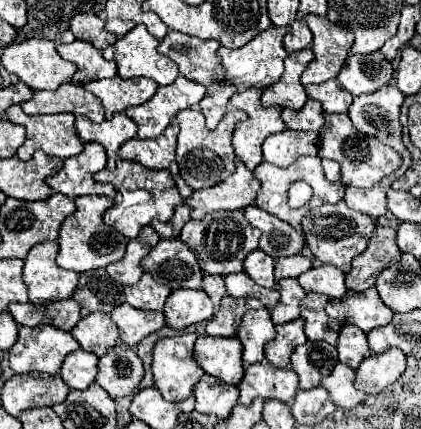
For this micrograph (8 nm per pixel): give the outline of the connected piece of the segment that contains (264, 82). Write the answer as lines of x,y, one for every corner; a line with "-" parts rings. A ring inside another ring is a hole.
272,26
266,32
258,34
250,44
246,44
242,50
230,50
230,48
220,48
218,56
222,62
222,68
226,70
226,84
234,84
238,90
244,90
248,86
266,90
268,86
276,84
284,72
284,60
286,60
286,50
282,46
282,38
288,32
288,28
278,28

